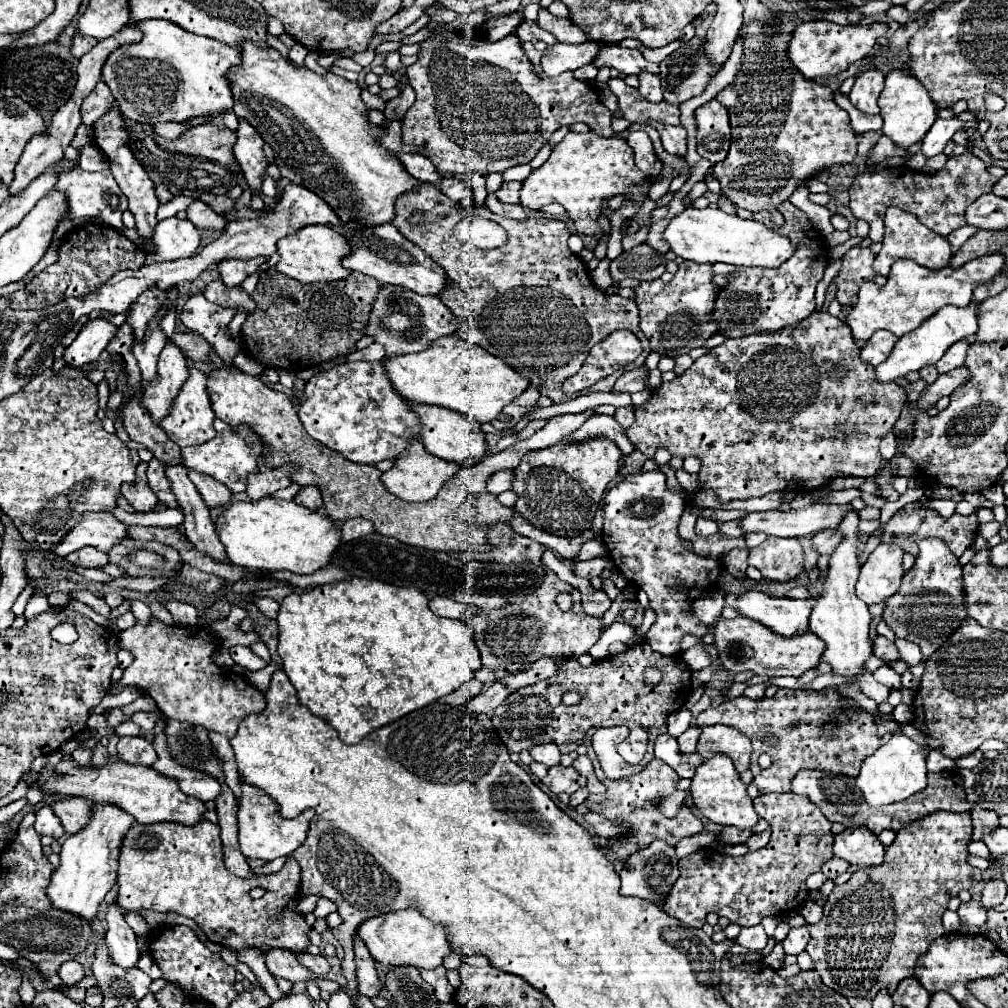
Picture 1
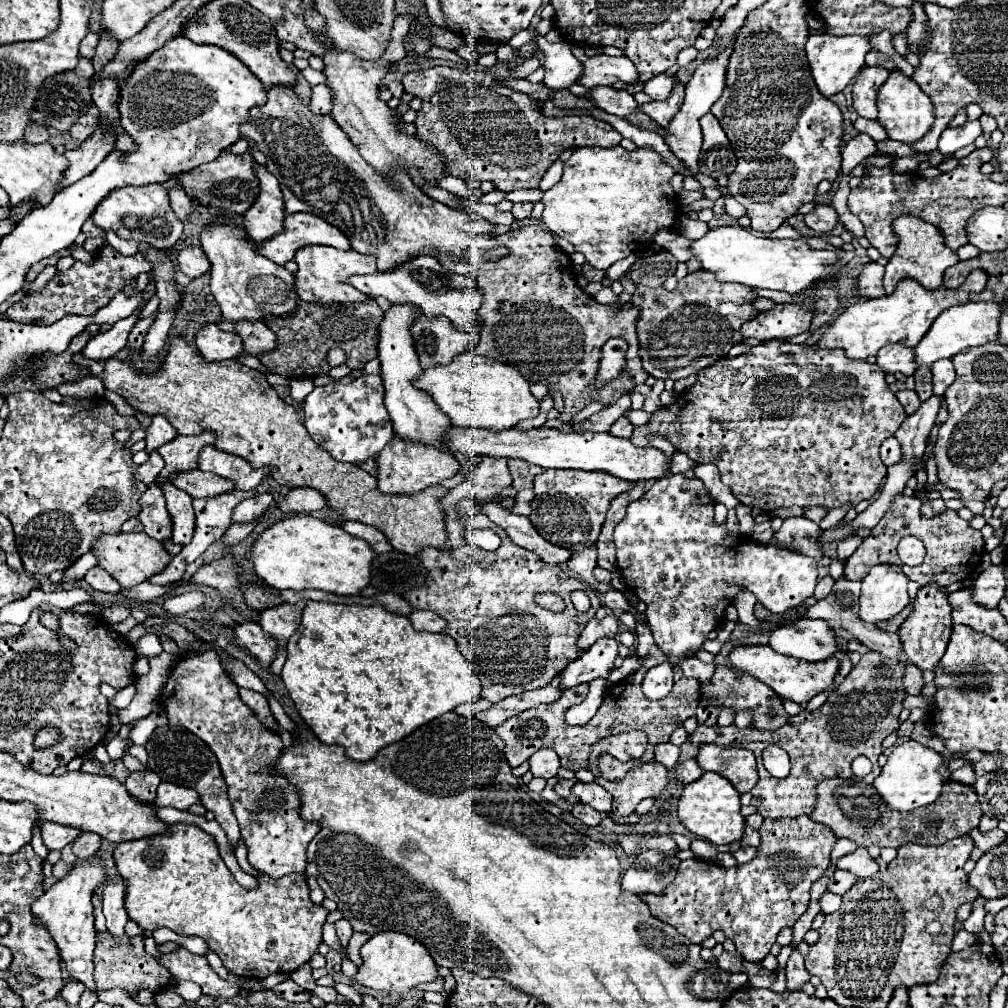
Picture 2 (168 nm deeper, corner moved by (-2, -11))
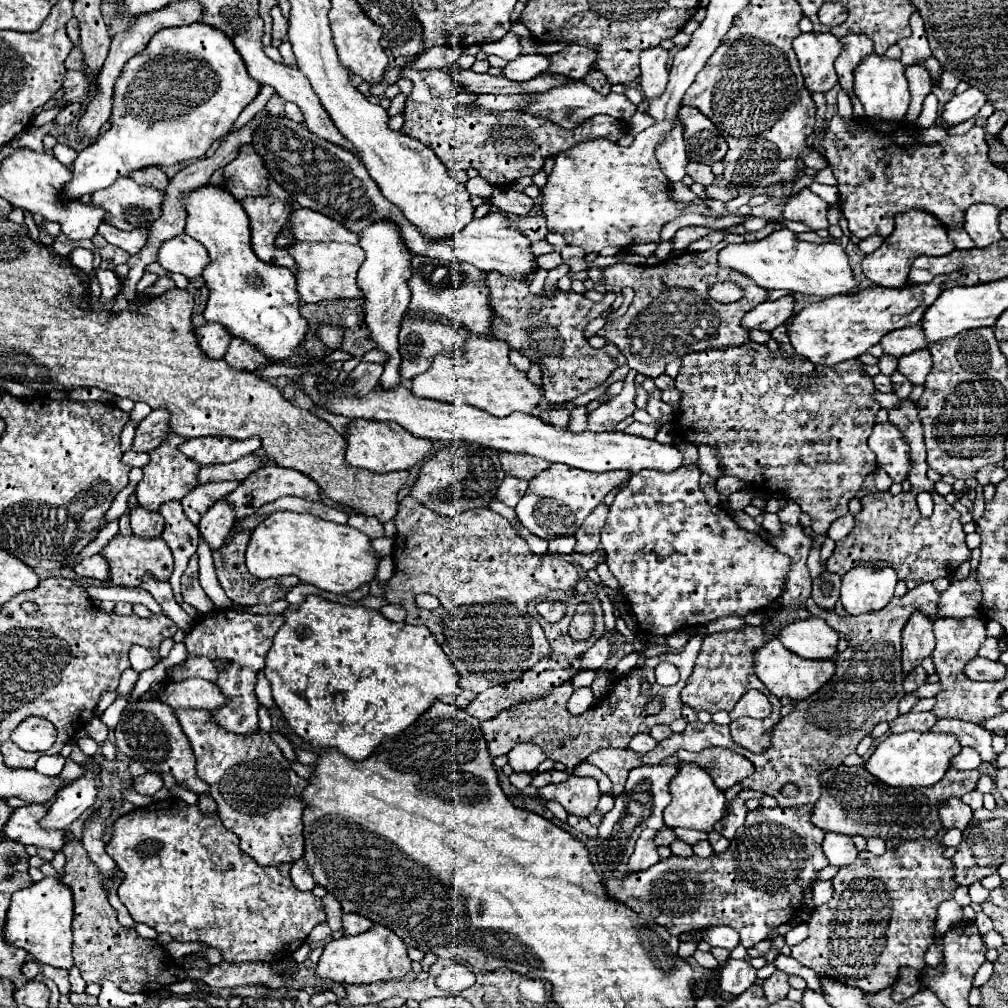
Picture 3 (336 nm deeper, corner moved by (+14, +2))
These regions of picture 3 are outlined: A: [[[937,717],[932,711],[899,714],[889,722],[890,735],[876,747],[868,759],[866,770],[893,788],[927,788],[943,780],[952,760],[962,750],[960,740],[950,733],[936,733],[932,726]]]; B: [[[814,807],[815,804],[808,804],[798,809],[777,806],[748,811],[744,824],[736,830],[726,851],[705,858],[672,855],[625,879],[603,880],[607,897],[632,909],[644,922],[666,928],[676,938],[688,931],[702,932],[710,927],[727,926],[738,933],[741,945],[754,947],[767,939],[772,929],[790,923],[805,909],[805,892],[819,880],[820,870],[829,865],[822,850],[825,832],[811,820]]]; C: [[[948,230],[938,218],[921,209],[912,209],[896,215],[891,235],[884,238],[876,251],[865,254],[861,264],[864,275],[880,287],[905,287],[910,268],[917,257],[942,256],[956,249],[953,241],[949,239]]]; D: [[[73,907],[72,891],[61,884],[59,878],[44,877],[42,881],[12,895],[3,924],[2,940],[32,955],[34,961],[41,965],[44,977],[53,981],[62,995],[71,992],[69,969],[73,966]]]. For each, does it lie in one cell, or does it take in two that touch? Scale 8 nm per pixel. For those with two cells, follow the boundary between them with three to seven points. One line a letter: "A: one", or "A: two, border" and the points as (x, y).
A: two, border (931, 730), (906, 730), (904, 732), (892, 733)
B: one
C: one
D: two, border (41, 965), (46, 964), (68, 970)

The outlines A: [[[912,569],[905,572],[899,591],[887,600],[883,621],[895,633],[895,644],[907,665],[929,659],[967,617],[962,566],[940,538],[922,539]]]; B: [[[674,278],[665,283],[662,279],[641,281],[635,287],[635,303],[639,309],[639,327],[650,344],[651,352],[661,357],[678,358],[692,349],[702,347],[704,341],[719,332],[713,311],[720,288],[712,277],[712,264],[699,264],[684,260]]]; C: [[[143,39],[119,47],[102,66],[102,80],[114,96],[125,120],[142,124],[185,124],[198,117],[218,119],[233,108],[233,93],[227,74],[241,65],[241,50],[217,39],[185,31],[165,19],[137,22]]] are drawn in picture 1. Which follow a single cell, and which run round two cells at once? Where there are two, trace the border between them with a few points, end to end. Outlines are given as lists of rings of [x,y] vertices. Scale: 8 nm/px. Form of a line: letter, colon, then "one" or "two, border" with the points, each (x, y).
A: two, border (897, 638), (905, 638), (913, 642), (919, 648), (923, 659)
B: one
C: one

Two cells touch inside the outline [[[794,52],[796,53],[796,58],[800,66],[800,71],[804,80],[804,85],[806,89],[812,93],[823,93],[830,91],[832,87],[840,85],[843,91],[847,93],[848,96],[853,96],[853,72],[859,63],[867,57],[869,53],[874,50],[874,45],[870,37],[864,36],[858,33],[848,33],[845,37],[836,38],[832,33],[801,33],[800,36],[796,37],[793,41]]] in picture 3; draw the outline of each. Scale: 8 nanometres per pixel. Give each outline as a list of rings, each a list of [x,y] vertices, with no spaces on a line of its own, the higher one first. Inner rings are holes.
[[[801,33],[794,39],[793,48],[810,94],[825,94],[837,85],[835,61],[843,49],[839,38],[832,33]]]
[[[848,33],[839,38],[842,52],[835,61],[835,71],[839,78],[838,84],[848,96],[853,96],[853,72],[859,63],[874,50],[870,37],[858,33]]]

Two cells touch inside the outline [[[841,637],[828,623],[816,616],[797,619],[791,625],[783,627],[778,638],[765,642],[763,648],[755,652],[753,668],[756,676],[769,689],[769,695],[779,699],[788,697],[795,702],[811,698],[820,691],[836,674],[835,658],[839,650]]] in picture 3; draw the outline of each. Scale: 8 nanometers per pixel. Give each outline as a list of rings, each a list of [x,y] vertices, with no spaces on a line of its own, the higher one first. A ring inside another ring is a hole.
[[[816,616],[797,619],[791,625],[783,627],[778,634],[785,649],[804,659],[835,660],[841,637],[828,623]]]
[[[777,638],[765,642],[763,648],[755,652],[753,668],[756,676],[769,689],[769,695],[779,699],[788,697],[795,702],[811,698],[811,695],[820,691],[828,681],[836,674],[836,666],[833,660],[810,660],[796,656],[796,653],[784,648]]]

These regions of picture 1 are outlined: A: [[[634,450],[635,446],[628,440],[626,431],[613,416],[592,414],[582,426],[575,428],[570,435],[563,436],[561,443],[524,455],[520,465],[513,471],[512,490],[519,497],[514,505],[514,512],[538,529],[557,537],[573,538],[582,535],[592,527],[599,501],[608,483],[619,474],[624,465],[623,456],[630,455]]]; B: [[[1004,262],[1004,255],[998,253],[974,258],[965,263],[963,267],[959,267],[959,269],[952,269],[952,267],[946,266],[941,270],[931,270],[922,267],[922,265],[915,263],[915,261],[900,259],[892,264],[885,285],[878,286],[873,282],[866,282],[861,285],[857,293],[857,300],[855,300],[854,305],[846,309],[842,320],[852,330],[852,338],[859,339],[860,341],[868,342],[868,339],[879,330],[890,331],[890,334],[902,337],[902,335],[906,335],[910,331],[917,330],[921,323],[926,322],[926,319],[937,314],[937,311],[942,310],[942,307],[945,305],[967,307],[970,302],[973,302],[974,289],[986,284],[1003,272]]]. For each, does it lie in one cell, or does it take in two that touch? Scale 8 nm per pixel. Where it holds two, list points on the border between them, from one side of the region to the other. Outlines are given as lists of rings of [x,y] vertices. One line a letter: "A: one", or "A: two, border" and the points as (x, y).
A: two, border (561, 443), (579, 444), (590, 438), (604, 437), (623, 455)
B: one

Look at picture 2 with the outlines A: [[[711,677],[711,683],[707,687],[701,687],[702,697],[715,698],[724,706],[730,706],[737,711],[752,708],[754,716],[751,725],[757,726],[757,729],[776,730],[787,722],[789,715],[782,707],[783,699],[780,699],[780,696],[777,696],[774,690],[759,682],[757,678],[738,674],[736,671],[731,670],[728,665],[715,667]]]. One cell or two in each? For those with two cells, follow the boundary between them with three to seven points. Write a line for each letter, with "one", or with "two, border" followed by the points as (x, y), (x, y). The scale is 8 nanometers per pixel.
A: one

